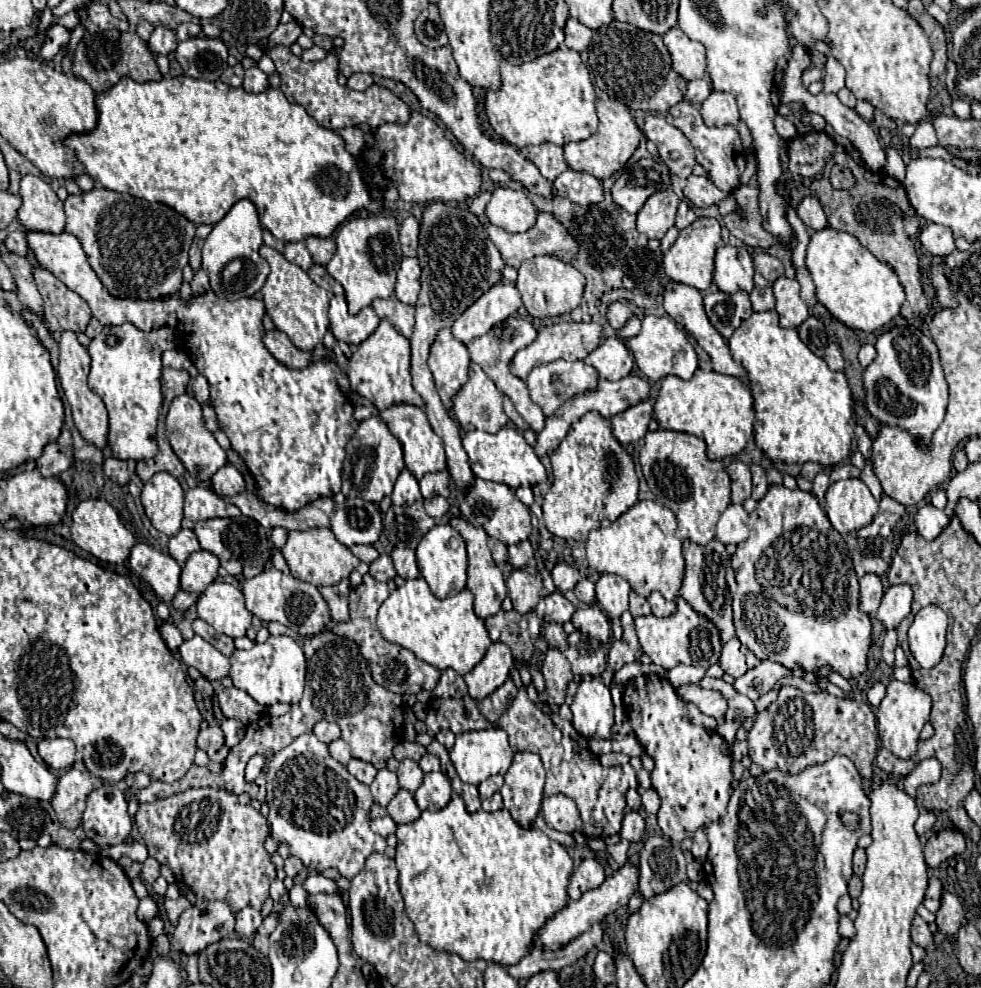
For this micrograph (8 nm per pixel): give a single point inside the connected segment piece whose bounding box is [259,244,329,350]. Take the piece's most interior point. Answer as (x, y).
(297, 306)

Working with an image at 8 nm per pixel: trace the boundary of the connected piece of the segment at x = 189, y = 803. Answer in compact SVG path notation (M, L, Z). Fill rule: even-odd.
M187 788L185 792L159 798L153 804L139 804L135 824L149 848L149 856L173 870L181 894L191 904L227 900L235 912L245 906L261 910L269 896L269 884L275 880L275 866L263 848L263 840L269 836L269 826L259 810L249 804L239 804L235 794L221 788Z

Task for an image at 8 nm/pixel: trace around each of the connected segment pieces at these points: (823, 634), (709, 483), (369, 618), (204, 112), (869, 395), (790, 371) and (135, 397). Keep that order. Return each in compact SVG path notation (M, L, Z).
M769 484L767 494L757 502L757 508L749 514L749 526L751 526L751 534L745 542L737 544L737 552L731 556L731 566L735 570L735 580L737 580L737 592L733 596L733 620L735 620L735 630L737 630L737 638L761 660L775 660L781 662L783 666L795 670L795 668L805 668L807 672L815 672L819 666L827 664L833 666L835 672L839 672L843 678L857 678L861 672L865 672L867 668L867 650L871 646L871 620L867 614L863 614L859 610L859 584L857 584L857 576L847 552L847 546L843 542L843 538L839 536L839 532L831 526L825 510L821 508L821 504L817 502L817 498L811 492L801 492L797 490L789 490L785 486L777 486L777 484Z
M671 430L647 432L639 462L651 492L677 516L676 537L681 541L707 544L715 536L715 524L719 516L731 504L731 480L725 472L725 466L705 456L705 442L701 438Z
M367 574L367 580L363 580L363 584L353 588L349 594L349 622L331 620L331 622L327 622L327 630L357 642L357 646L363 652L363 658L367 660L367 664L371 668L373 680L377 684L381 684L383 688L397 692L397 694L405 694L405 692L417 694L425 688L435 688L435 684L439 682L439 670L437 668L427 666L425 662L421 662L421 668L419 668L419 660L411 650L407 650L399 644L391 644L381 636L381 632L375 624L375 616L377 616L377 610L387 596L389 596L389 586L385 582L377 582L375 578L371 578Z
M123 76L115 86L111 86L109 90L101 92L95 96L95 104L97 104L97 126L91 132L83 132L83 134L69 134L67 138L59 140L57 144L73 148L77 154L77 160L83 164L85 172L99 182L103 188L113 190L113 192L121 192L121 194L131 194L135 198L143 198L147 202L163 202L167 206L171 206L173 210L177 210L179 214L183 214L187 220L195 222L195 224L217 224L227 212L229 208L241 200L247 198L257 206L259 212L259 220L261 226L265 230L269 230L277 240L287 240L287 242L299 242L305 240L307 236L319 236L319 238L327 238L333 234L333 230L347 218L351 216L355 210L367 208L371 212L379 210L379 204L375 200L371 200L369 190L365 186L363 180L363 172L359 174L357 162L355 158L345 150L345 144L341 140L341 136L333 130L327 130L323 126L319 126L307 112L303 106L299 104L291 104L281 90L275 88L267 88L261 94L247 94L243 88L231 88L219 80L215 82L207 82L207 80L199 80L199 78L191 78L191 76L177 76L177 78L163 78L159 82L135 82L133 78Z
M895 326L877 338L875 348L877 358L863 374L867 412L877 422L899 426L917 438L921 446L929 446L947 408L947 382L935 342L915 326Z
M753 312L729 338L731 354L749 374L755 408L755 442L771 460L819 462L825 468L851 454L854 424L851 389L843 372L833 372L799 338L795 328L777 324L777 312Z
M125 322L121 326L105 326L101 334L97 334L91 344L87 346L89 356L91 356L91 372L89 372L89 388L101 396L109 410L109 448L115 458L121 460L147 460L157 454L157 440L155 440L155 430L157 430L157 418L159 410L163 404L161 396L161 356L163 356L163 346L165 342L171 344L171 334L165 330L151 330L143 332L131 322Z

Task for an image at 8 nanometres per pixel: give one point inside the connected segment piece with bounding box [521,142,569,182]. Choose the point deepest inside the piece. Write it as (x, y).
(549, 159)

